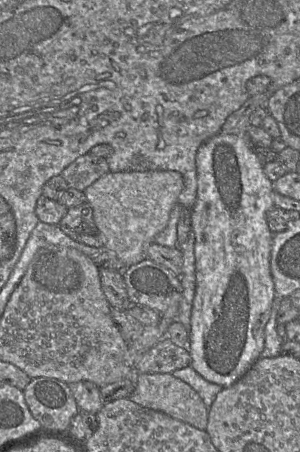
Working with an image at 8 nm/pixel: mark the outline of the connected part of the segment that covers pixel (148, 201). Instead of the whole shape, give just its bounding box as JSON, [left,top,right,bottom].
[83,171,183,267]

